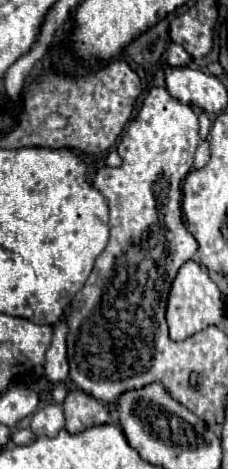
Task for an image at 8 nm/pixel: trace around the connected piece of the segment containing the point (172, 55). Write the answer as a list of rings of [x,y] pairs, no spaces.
[[[169,44],[167,46],[167,54],[165,54],[165,60],[169,66],[187,66],[187,62],[191,60],[191,56],[183,50],[181,44]]]

